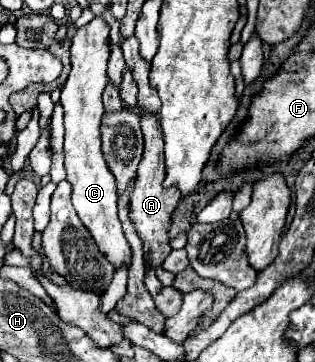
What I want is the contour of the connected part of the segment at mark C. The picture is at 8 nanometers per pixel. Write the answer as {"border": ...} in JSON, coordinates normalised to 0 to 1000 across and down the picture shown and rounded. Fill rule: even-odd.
{"border":[[[298,47],[279,69],[254,75],[229,108],[222,163],[229,196],[197,246],[197,296],[203,296],[203,428],[210,428],[210,500],[229,511],[229,566],[260,610],[260,622],[286,638],[305,666],[317,699],[362,732],[362,743],[419,732],[419,688],[394,655],[381,605],[375,605],[375,533],[368,500],[317,412],[317,343],[330,315],[324,251],[343,229],[337,174],[349,157],[343,124],[349,75],[330,47]]]}

